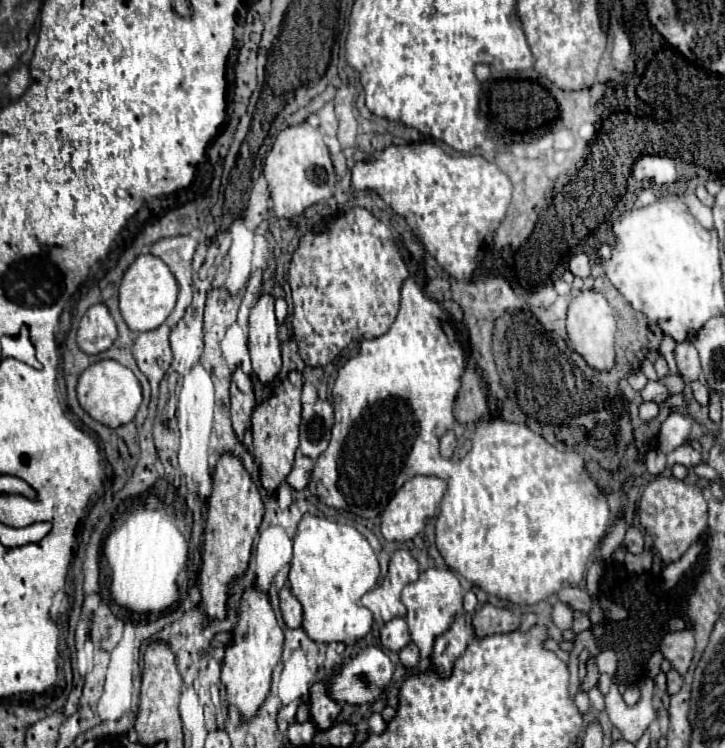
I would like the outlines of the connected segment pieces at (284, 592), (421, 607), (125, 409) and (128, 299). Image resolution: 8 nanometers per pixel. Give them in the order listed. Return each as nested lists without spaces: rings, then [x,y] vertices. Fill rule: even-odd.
[[[288,588],[280,590],[280,610],[282,610],[282,618],[284,618],[286,626],[290,626],[290,628],[302,626],[302,606]]]
[[[428,568],[420,572],[420,578],[402,590],[402,602],[408,608],[406,622],[414,644],[420,648],[422,658],[430,658],[434,640],[440,634],[444,634],[452,626],[456,614],[462,612],[462,596],[464,590],[458,578],[450,570],[436,570],[436,568]]]
[[[100,360],[100,362],[90,364],[82,372],[76,390],[78,390],[80,406],[94,420],[98,420],[110,428],[128,424],[136,416],[136,412],[142,404],[142,386],[140,386],[138,378],[134,376],[134,372],[130,368],[126,368],[124,364],[120,364],[116,360]]]
[[[140,254],[124,272],[120,282],[120,312],[128,328],[134,332],[158,328],[174,310],[178,296],[178,282],[172,270],[154,254]]]

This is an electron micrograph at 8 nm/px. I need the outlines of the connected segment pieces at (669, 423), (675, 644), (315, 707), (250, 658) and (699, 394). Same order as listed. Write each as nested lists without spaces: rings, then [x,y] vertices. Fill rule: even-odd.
[[[672,412],[662,428],[660,428],[660,434],[658,434],[658,446],[662,452],[672,452],[674,448],[682,446],[688,442],[688,436],[690,436],[690,428],[692,428],[692,418],[690,416],[684,416],[684,414],[678,414],[678,412]]]
[[[684,630],[676,634],[666,634],[660,642],[660,652],[664,658],[668,658],[674,666],[674,670],[684,676],[690,662],[692,662],[692,652],[694,652],[694,632]]]
[[[318,680],[310,686],[310,718],[320,730],[326,730],[336,722],[340,708],[342,706],[334,702],[330,694],[326,694],[326,682]]]
[[[248,588],[240,602],[240,622],[234,630],[234,640],[226,650],[222,662],[222,686],[226,688],[226,702],[236,706],[242,718],[254,718],[262,702],[270,694],[272,670],[282,658],[284,632],[276,624],[270,600],[266,594],[260,594],[256,588]]]
[[[696,380],[691,383],[691,389],[693,396],[700,404],[708,404],[709,402],[709,390],[705,383],[700,380]]]

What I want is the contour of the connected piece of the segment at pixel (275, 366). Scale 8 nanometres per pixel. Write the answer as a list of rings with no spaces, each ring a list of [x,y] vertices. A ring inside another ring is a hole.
[[[262,294],[250,312],[250,360],[252,370],[262,384],[272,382],[280,368],[280,340],[278,340],[278,324],[274,316],[274,298],[270,294]]]

